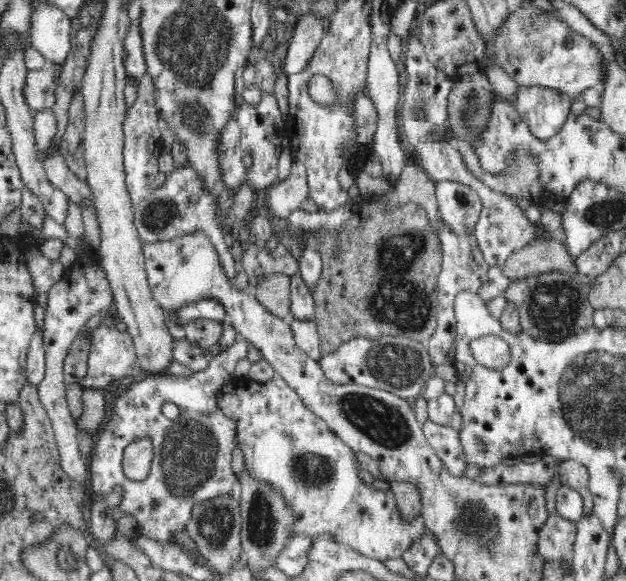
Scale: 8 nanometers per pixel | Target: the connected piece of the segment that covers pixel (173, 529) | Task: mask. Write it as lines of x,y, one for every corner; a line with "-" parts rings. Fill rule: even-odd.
237,334
229,348
211,357
207,369
195,371
187,378
175,377
173,374
157,376
147,374
146,379
132,384
128,391
121,393
121,397
115,401
115,409
107,427
101,431
101,435
95,436
93,457
89,457
87,461
89,470
87,488
95,498
102,498
115,486
123,488
123,499
119,508
122,513
135,518
142,536
155,541
174,541
177,533
186,530
195,503
209,501
219,495
228,495
236,491
237,480
232,471
233,449
240,425
237,421
232,421
231,417
226,417
219,409
217,391
234,377
237,361
247,357
247,344
248,341
-
165,403
175,403
180,410
178,419
171,421
163,415
161,410
-
141,439
152,441
153,457
149,465
149,475
144,480
133,480
123,473
123,451
127,445

